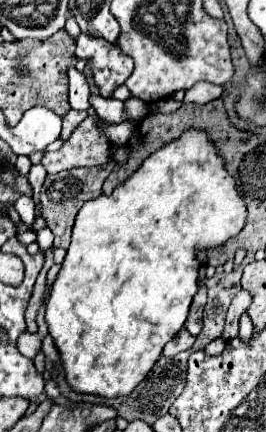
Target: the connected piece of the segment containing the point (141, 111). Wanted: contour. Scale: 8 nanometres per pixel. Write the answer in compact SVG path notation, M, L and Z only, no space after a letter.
M134 96L130 97L130 99L127 99L124 104L125 111L130 116L130 122L135 120L135 123L137 123L142 119L142 116L144 119L149 113L147 104Z

